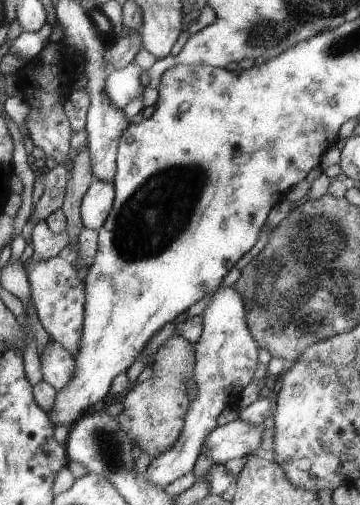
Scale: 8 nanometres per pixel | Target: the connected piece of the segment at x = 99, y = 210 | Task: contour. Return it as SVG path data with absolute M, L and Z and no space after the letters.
M93 179L80 203L82 227L96 230L108 216L113 198L114 185L112 181Z

